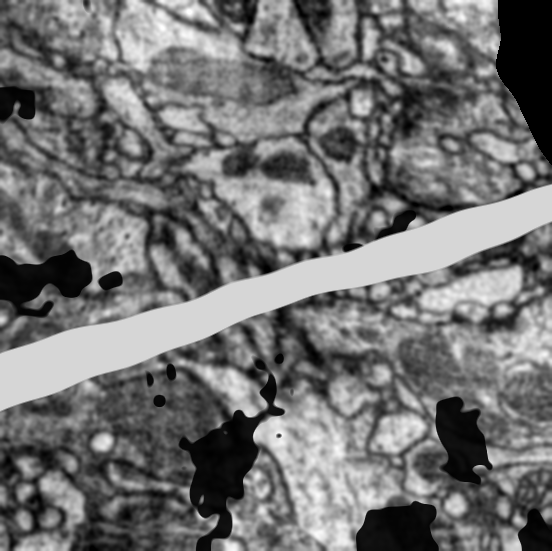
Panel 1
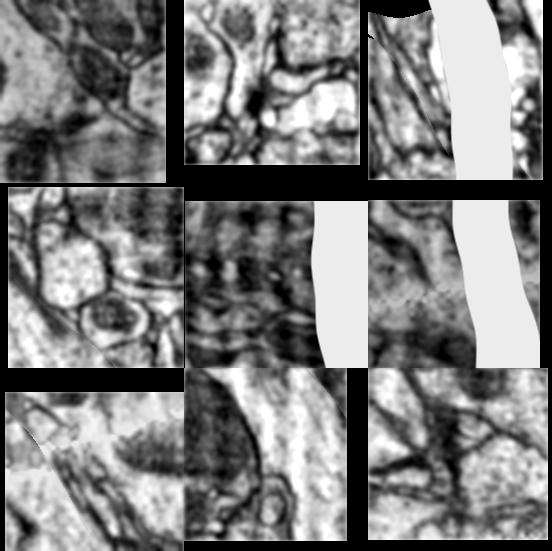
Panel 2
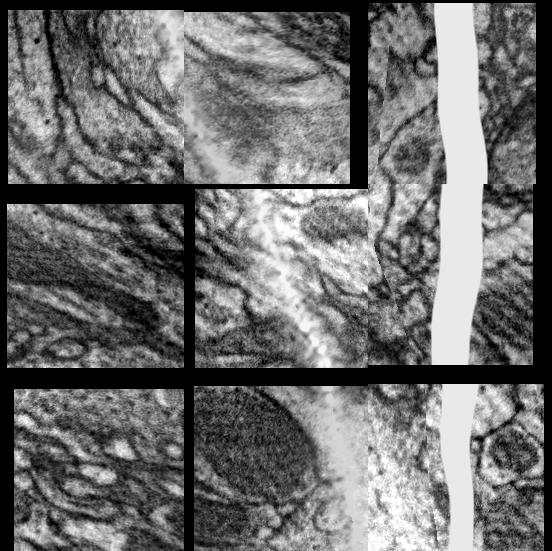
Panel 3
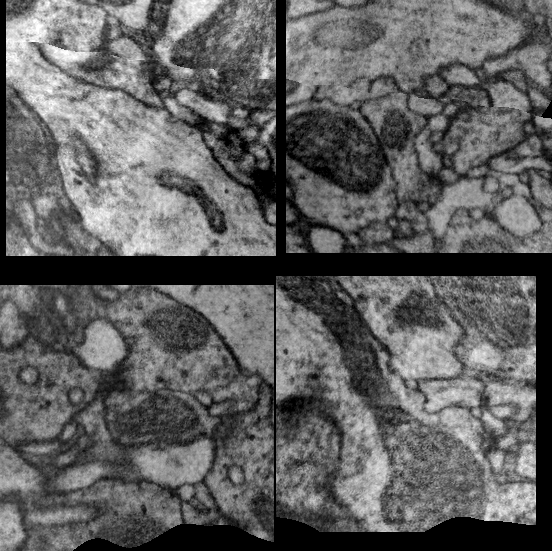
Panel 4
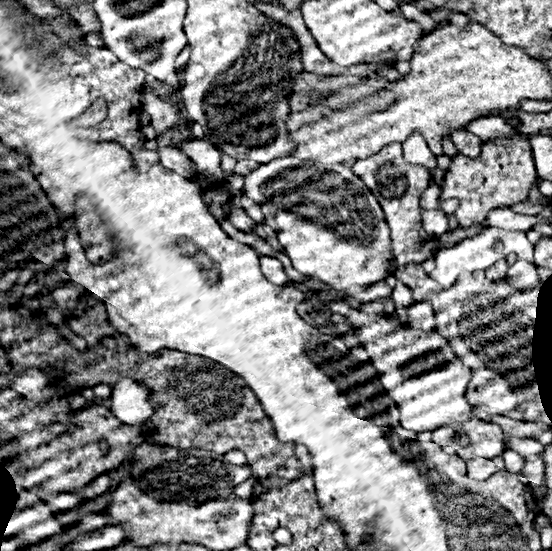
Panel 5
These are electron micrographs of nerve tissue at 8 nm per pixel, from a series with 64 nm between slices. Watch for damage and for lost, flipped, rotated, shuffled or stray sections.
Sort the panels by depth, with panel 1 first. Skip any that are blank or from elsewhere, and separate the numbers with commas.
1, 3, 2, 5, 4

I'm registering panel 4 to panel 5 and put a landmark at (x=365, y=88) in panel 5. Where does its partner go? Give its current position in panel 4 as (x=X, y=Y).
(x=340, y=22)

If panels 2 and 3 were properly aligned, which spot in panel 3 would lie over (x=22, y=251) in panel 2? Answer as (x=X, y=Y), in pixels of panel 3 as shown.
(x=415, y=417)

